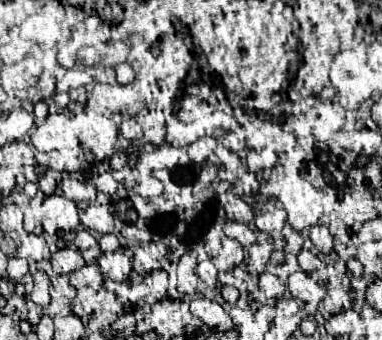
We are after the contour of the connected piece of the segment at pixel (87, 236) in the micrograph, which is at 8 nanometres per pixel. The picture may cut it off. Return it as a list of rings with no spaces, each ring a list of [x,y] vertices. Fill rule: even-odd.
[[[85,229],[84,232],[77,232],[73,243],[82,253],[86,263],[97,258],[93,257],[93,253],[100,254],[99,242],[90,230]]]

